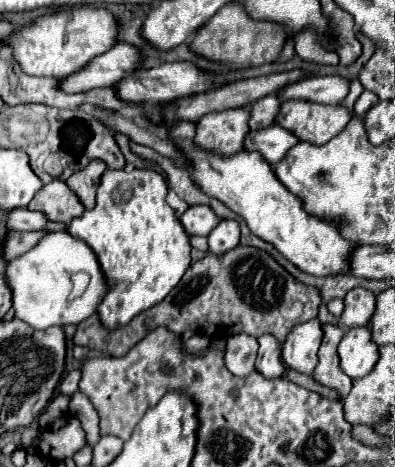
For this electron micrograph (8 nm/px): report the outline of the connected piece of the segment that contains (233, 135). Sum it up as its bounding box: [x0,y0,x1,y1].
[194,108,250,156]

